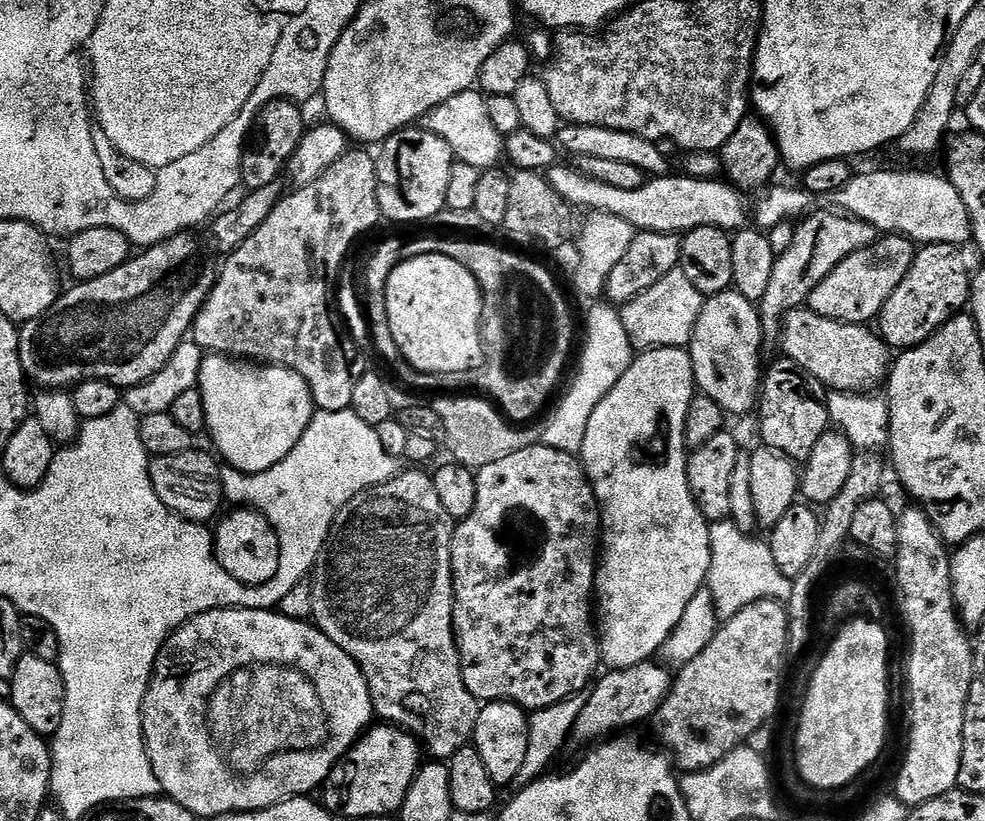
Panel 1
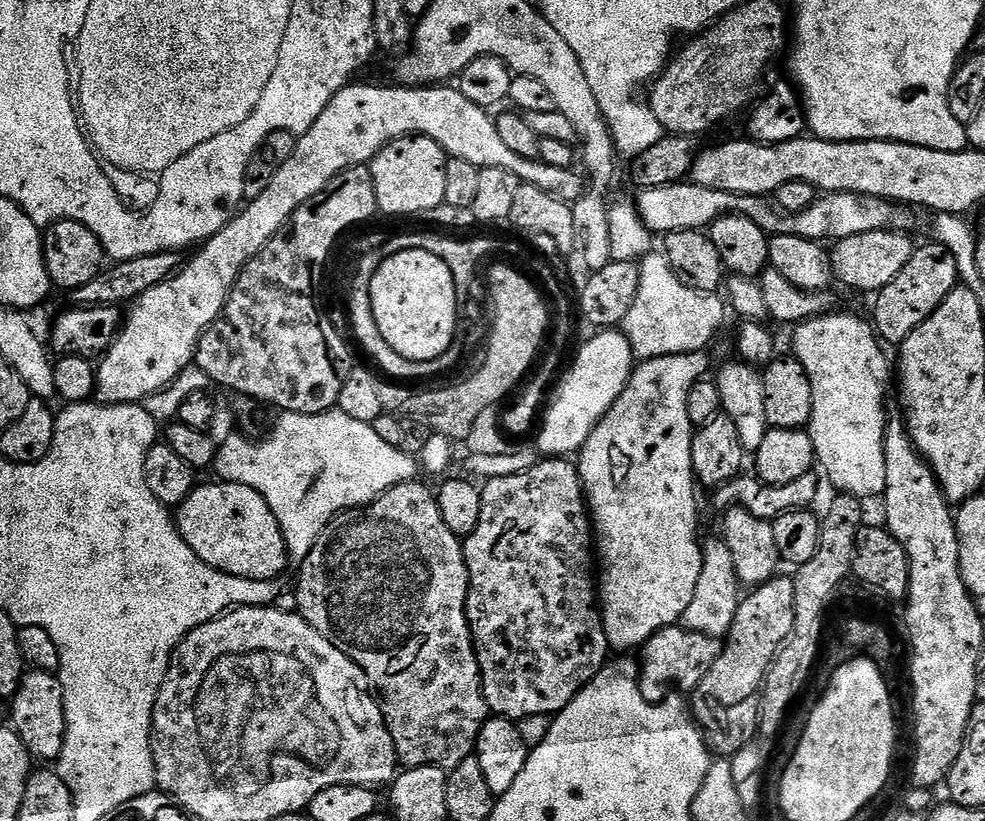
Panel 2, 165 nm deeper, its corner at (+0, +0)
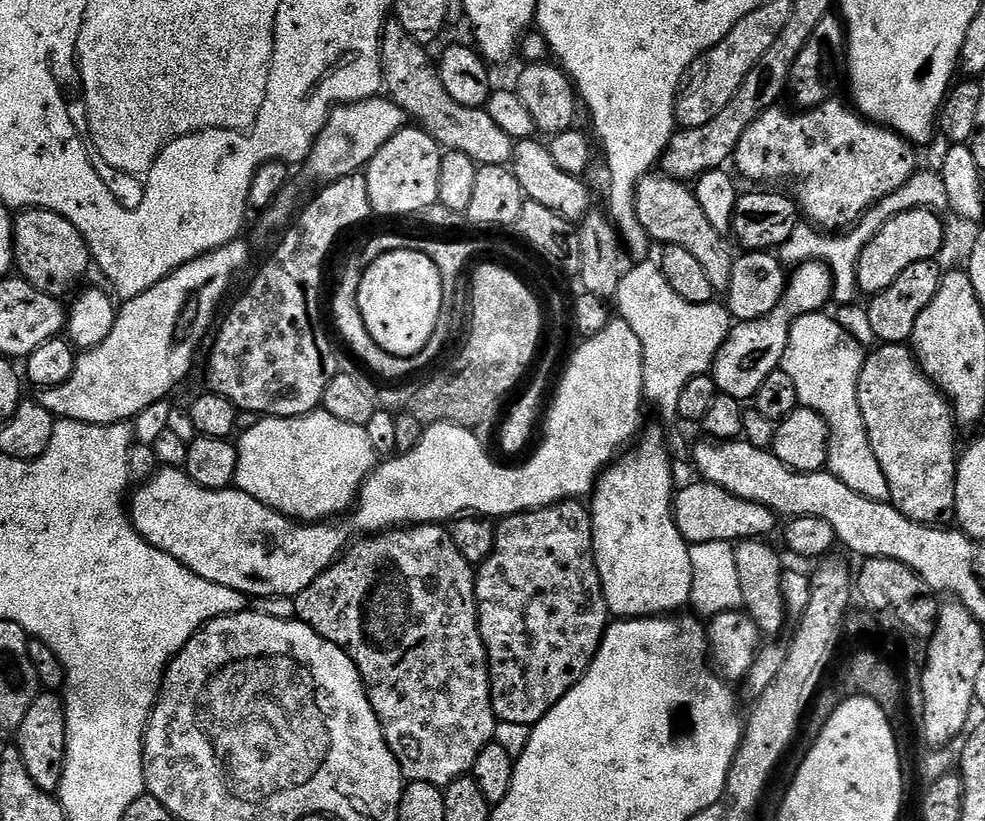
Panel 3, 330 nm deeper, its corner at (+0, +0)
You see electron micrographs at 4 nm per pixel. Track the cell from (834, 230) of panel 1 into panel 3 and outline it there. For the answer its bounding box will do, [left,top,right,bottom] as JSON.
[856,208,944,298]

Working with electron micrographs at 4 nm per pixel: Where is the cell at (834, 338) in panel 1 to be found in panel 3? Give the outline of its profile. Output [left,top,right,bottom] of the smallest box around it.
[635,172,734,293]

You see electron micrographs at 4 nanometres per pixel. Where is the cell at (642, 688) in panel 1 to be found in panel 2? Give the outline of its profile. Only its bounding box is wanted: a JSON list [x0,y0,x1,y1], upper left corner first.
[638,623,721,704]

